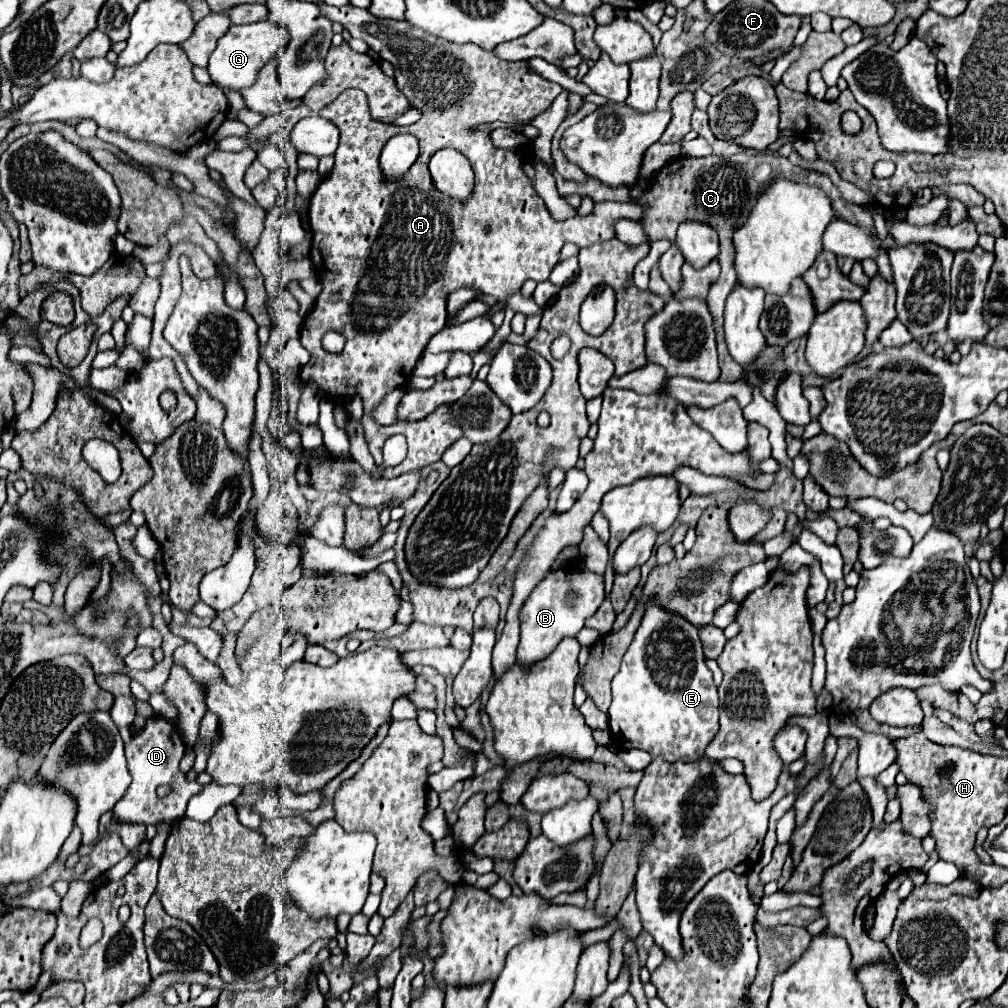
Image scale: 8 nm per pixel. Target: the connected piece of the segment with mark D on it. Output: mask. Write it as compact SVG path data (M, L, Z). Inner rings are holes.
M150 717L146 721L146 727L142 733L138 733L132 743L126 745L126 759L128 769L132 775L132 783L124 795L112 809L114 821L118 823L144 823L144 825L156 825L160 821L174 823L176 819L184 817L184 809L188 799L200 791L200 783L188 781L184 773L180 773L178 763L184 755L184 741L176 729L174 723L166 721L164 717ZM160 785L168 785L170 793L166 797L158 797L156 789Z

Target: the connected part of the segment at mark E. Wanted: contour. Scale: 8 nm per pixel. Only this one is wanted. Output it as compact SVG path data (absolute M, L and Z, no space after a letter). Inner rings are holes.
M654 597L648 599L634 641L624 655L618 675L612 679L612 705L608 709L612 743L618 749L644 749L652 757L662 757L670 763L676 759L700 759L718 731L718 705L718 689L706 667L700 629L682 615L662 607Z

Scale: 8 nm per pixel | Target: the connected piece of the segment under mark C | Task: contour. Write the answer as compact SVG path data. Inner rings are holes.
M712 153L712 155L706 155L706 157L678 157L678 159L674 159L672 163L668 163L668 165L662 167L662 171L652 179L650 187L642 193L640 199L632 199L632 197L630 197L630 187L628 187L628 185L608 187L606 183L602 183L600 179L594 179L594 177L588 177L586 183L574 183L574 181L566 181L566 179L562 179L558 173L554 173L554 177L556 177L556 187L558 187L558 193L560 193L562 197L572 195L572 193L578 193L578 195L590 195L596 203L598 203L598 201L638 203L638 205L644 209L644 217L642 217L638 223L642 225L642 229L644 229L644 233L648 235L648 241L650 241L650 243L652 243L652 241L658 241L658 239L664 239L664 237L666 237L670 243L674 243L674 241L676 241L676 229L678 229L678 225L680 225L682 221L686 221L686 219L704 221L704 223L712 225L712 227L718 231L718 235L720 235L720 255L718 255L718 259L720 259L720 265L722 265L722 275L720 275L720 279L716 281L716 285L712 287L712 291L710 291L710 295L708 295L708 309L710 309L710 313L712 313L712 317L714 317L714 327L716 327L718 361L720 361L720 371L722 371L718 381L722 381L722 383L734 383L734 381L746 377L746 371L728 355L728 349L726 349L726 343L724 343L722 323L724 323L724 301L726 301L728 293L734 289L734 285L736 285L736 281L738 281L736 271L734 271L732 235L734 235L734 231L748 219L750 207L754 207L754 203L750 205L750 199L752 199L752 201L758 199L758 195L762 193L762 187L766 187L766 185L760 185L760 183L754 179L754 175L752 175L754 167L760 165L762 161L764 161L764 157L750 155L750 153L736 153L736 155L732 155L732 157L722 157L722 155L714 155L714 153Z

